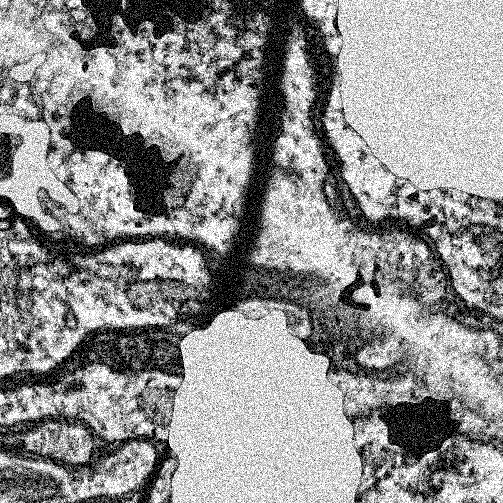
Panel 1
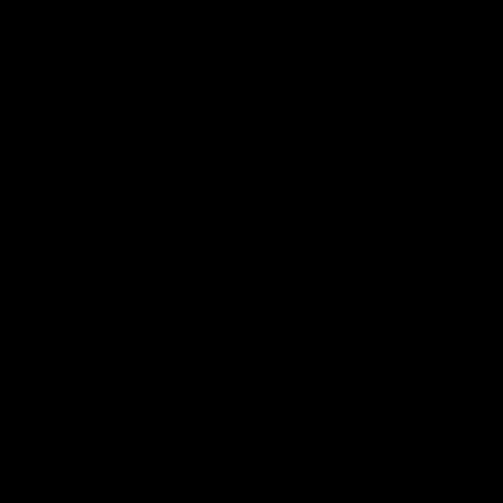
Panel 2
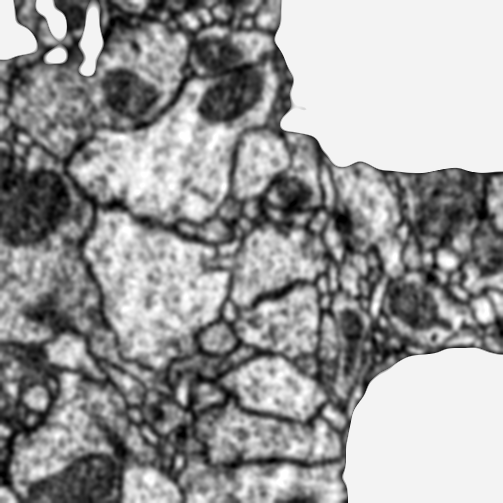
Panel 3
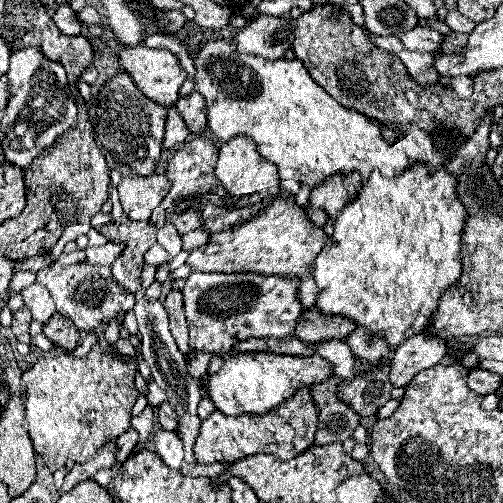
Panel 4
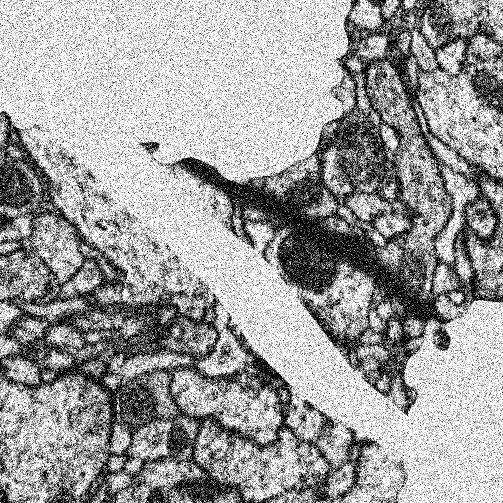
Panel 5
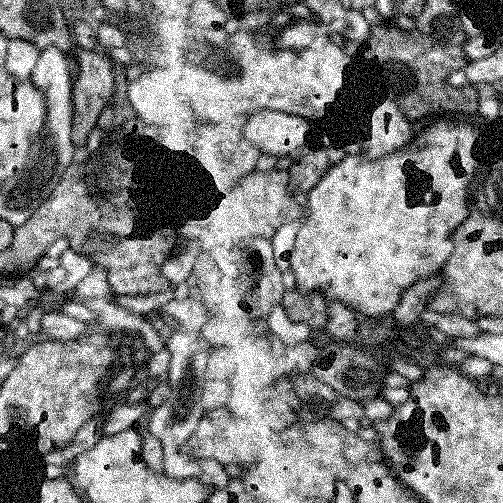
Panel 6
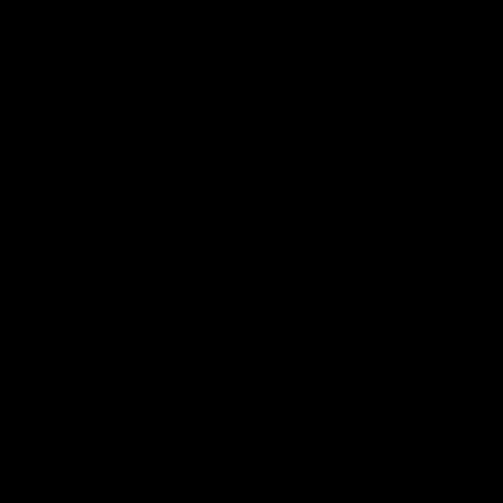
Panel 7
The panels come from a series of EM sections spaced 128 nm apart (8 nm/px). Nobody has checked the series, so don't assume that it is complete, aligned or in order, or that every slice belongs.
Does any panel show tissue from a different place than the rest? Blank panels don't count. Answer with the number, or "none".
1

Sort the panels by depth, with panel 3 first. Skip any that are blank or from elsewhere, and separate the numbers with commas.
3, 4, 6, 5

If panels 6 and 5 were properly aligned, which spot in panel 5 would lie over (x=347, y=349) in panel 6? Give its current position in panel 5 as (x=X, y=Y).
(x=156, y=376)

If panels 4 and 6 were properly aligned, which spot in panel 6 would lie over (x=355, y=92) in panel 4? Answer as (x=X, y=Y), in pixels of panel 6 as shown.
(x=400, y=92)

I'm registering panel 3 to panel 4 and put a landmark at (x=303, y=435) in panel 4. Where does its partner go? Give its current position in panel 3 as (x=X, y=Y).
(x=222, y=446)

